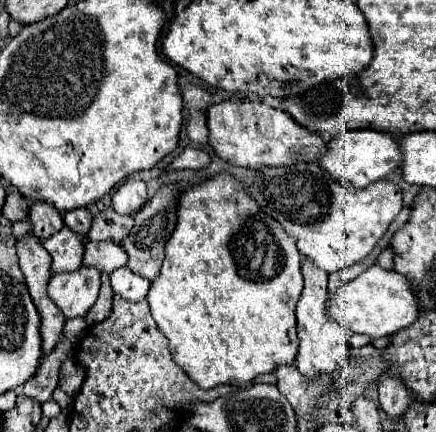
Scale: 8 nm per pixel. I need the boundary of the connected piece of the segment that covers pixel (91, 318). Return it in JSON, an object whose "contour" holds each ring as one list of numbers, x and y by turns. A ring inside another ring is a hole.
{"contour":[[102,278,102,288,100,288,99,296,92,310,86,314,86,322,90,326,94,326,96,322,102,322,112,309,113,291,110,288,110,280]]}

